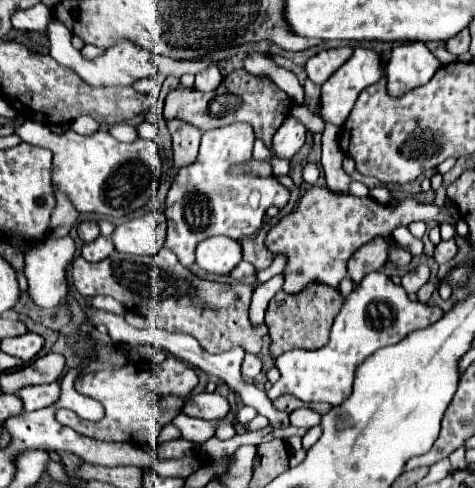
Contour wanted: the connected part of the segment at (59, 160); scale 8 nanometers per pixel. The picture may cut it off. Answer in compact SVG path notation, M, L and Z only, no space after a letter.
M31 120L17 128L17 136L21 136L23 142L43 146L53 152L53 188L61 190L77 212L97 212L103 216L123 218L157 196L163 162L157 144L151 140L137 138L135 142L125 144L115 140L107 130L97 130L89 136L81 136L73 130L53 134L49 126Z

